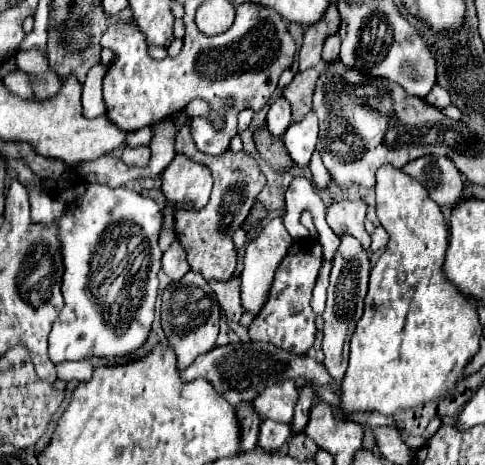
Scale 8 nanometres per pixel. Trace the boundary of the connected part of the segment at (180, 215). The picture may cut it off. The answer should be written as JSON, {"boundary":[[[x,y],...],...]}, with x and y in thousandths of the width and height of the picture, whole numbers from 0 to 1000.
{"boundary":[[[394,254],[381,258],[381,267],[365,284],[361,323],[386,331],[390,340],[402,340],[402,348],[423,353],[439,374],[439,413],[431,426],[431,439],[419,452],[365,452],[361,460],[361,503],[369,525],[386,542],[386,559],[394,581],[419,589],[427,602],[468,602],[485,585],[489,572],[489,538],[480,525],[480,499],[505,477],[513,465],[518,443],[526,439],[530,417],[546,400],[546,378],[538,374],[530,348],[505,331],[505,327],[476,327],[452,335],[431,335],[406,323],[398,292],[394,292]]]}

